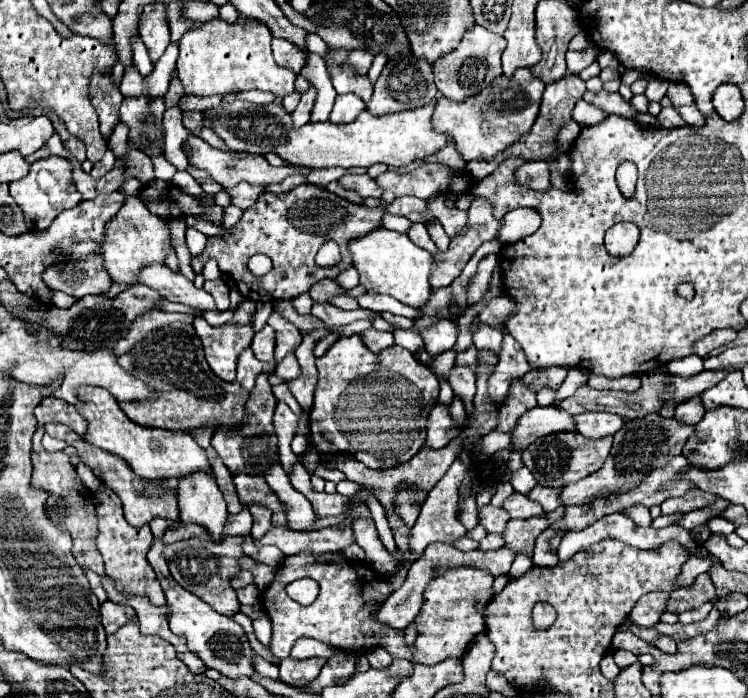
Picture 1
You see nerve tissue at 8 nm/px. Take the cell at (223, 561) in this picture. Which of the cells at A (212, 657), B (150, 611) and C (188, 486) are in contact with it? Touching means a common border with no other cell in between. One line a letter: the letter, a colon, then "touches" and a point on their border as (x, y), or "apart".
A: touches (190, 590)
B: apart
C: touches (217, 541)

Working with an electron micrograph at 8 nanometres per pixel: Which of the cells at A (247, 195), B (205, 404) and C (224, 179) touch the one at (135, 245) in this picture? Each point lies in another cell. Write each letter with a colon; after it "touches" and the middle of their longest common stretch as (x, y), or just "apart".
A: apart
B: apart
C: apart

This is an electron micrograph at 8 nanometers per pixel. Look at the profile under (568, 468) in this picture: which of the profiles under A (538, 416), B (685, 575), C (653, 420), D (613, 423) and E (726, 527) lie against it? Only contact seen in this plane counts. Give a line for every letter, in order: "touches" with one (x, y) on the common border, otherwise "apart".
A: touches (547, 435)
B: apart
C: touches (596, 470)
D: touches (592, 438)
E: apart

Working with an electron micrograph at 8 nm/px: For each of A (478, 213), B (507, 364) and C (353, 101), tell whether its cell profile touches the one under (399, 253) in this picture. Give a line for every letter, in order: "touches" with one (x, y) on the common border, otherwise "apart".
A: touches (431, 271)
B: apart
C: apart

